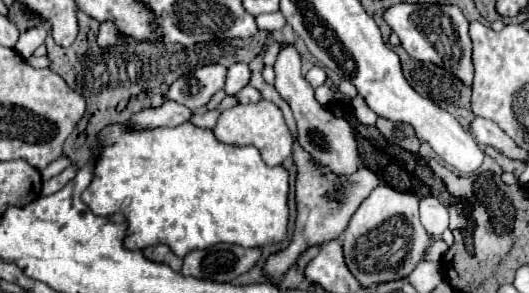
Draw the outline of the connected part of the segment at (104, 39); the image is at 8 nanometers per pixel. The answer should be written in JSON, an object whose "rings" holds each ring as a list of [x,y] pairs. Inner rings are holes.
{"rings":[[[103,22],[99,30],[99,46],[109,46],[119,40],[119,30],[113,26],[113,22]]]}

